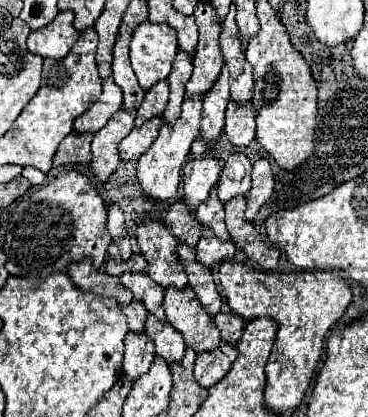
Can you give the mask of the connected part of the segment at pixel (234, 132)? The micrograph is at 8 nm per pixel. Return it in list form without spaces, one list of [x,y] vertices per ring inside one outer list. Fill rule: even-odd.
[[[232,101],[228,103],[226,109],[226,125],[224,125],[224,133],[228,137],[228,141],[236,147],[248,147],[254,141],[254,111],[252,105],[240,107],[240,105],[232,105]]]

